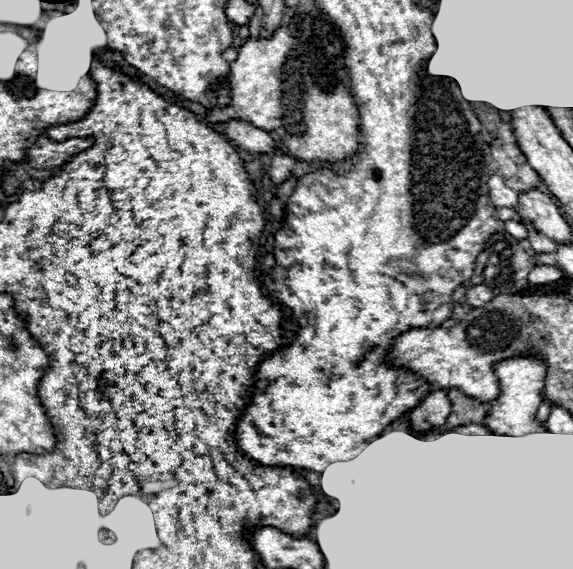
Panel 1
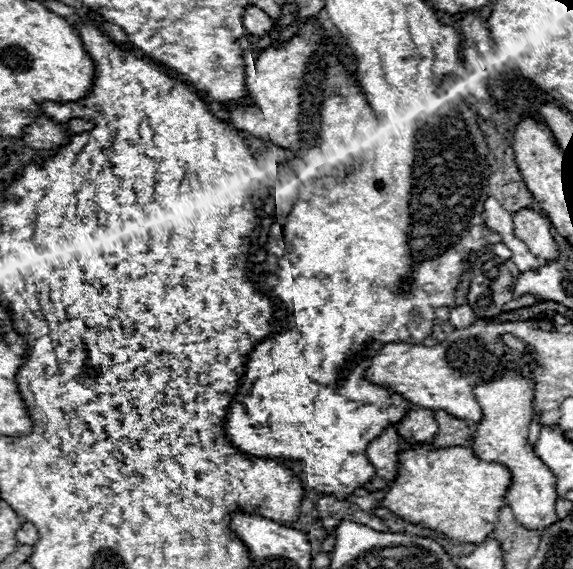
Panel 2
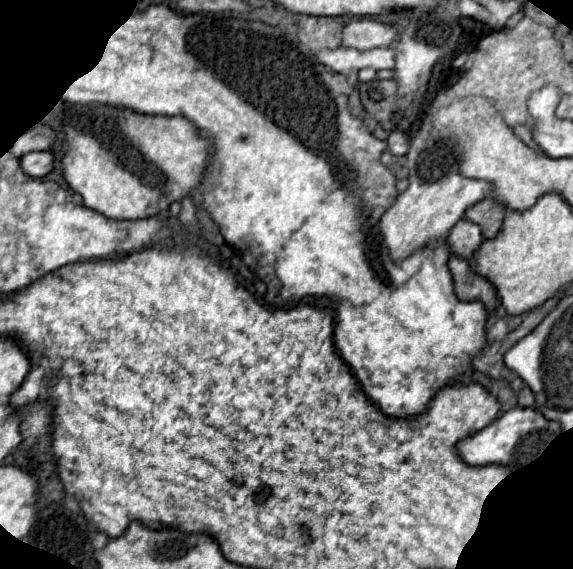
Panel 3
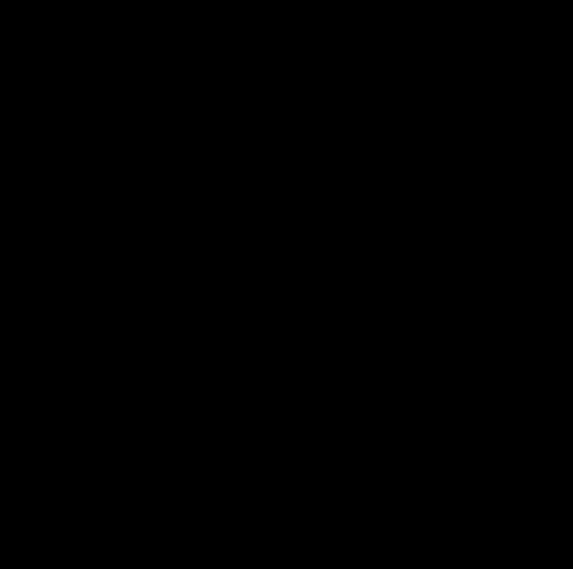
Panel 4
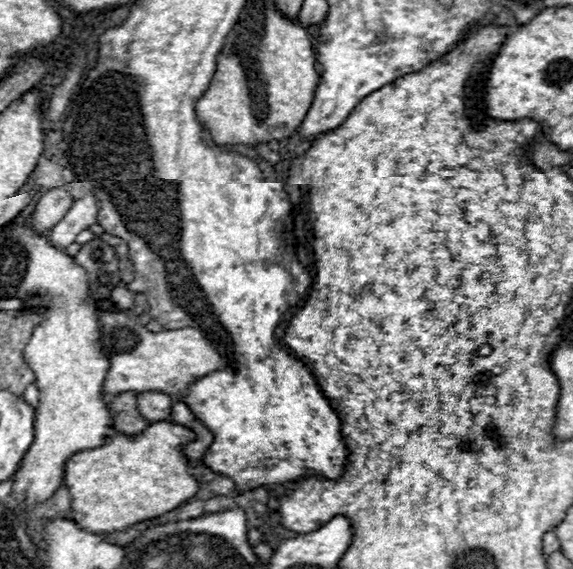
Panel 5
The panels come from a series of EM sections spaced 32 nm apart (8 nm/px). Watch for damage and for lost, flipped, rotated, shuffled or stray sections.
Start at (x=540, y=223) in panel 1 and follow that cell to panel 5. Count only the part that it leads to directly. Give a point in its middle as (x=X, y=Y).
(x=56, y=203)

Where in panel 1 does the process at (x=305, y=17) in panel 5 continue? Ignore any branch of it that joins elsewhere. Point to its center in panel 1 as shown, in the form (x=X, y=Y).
(x=238, y=11)

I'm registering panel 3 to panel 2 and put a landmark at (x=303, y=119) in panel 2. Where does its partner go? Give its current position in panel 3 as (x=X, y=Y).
(x=145, y=179)

